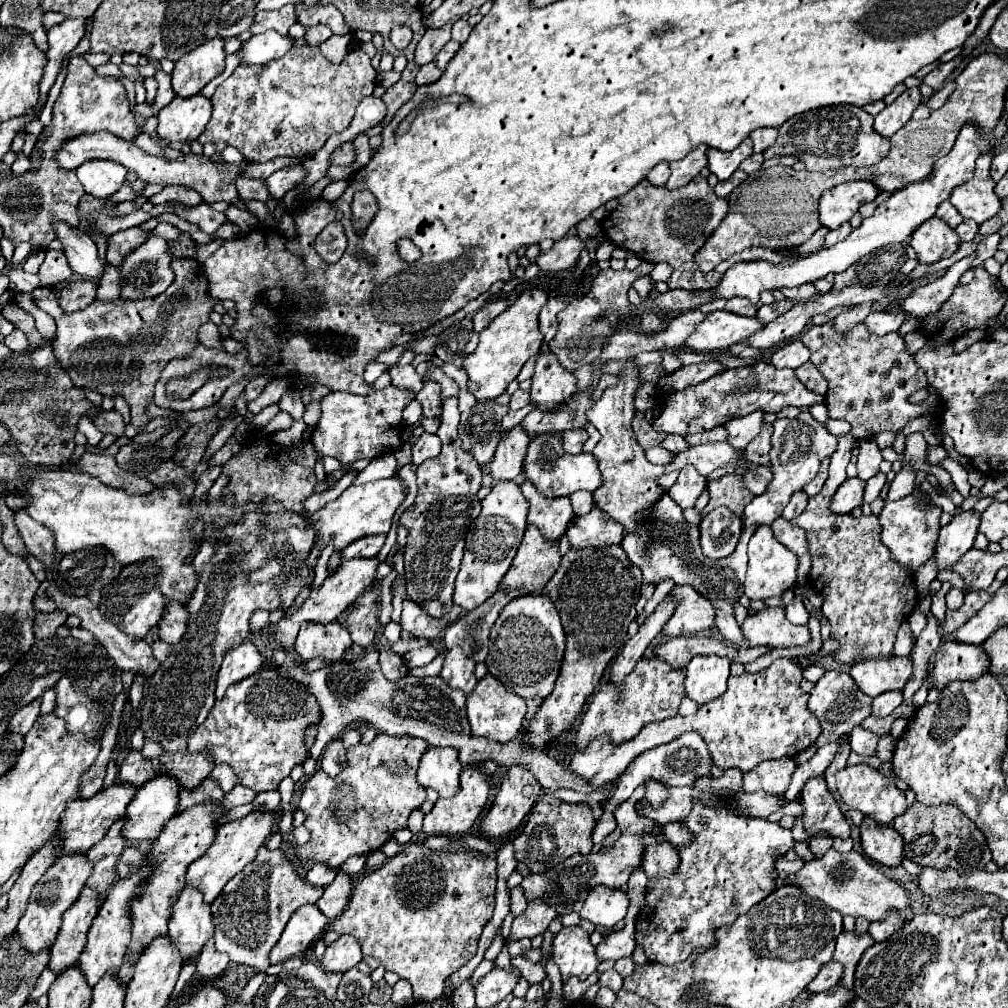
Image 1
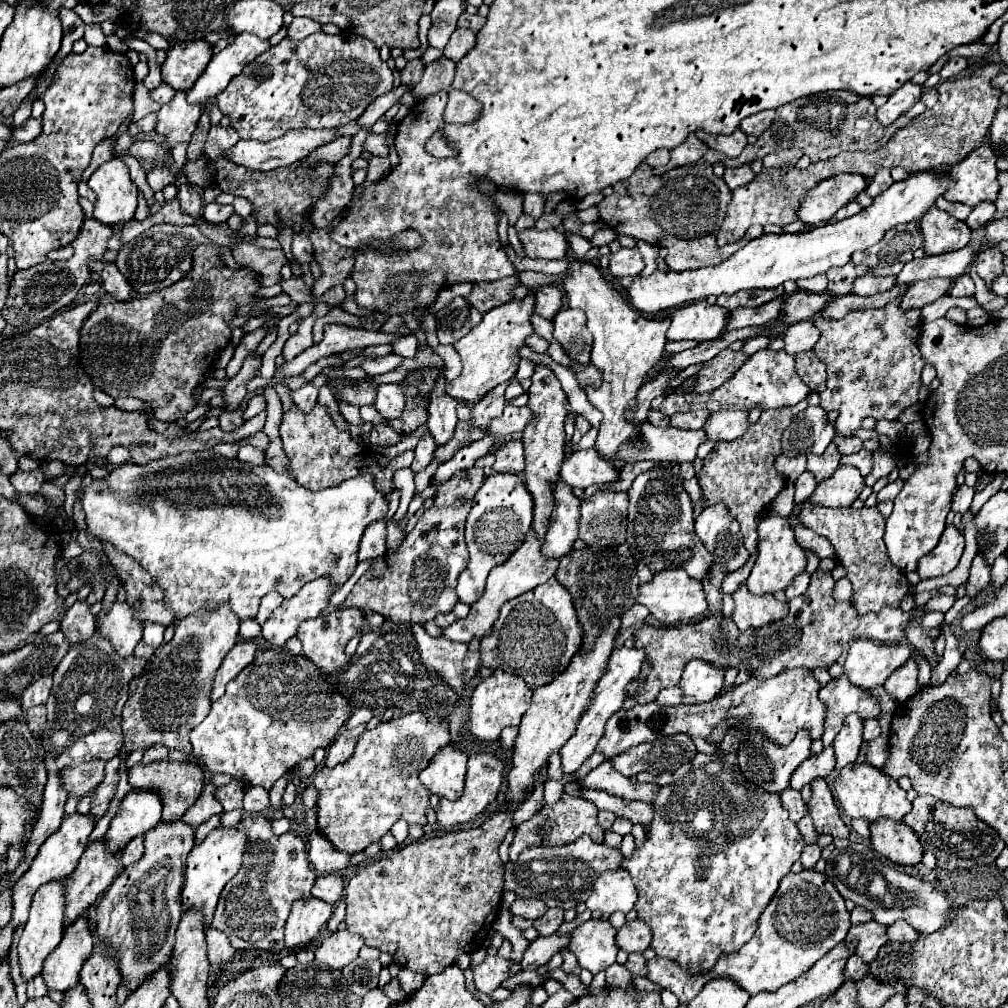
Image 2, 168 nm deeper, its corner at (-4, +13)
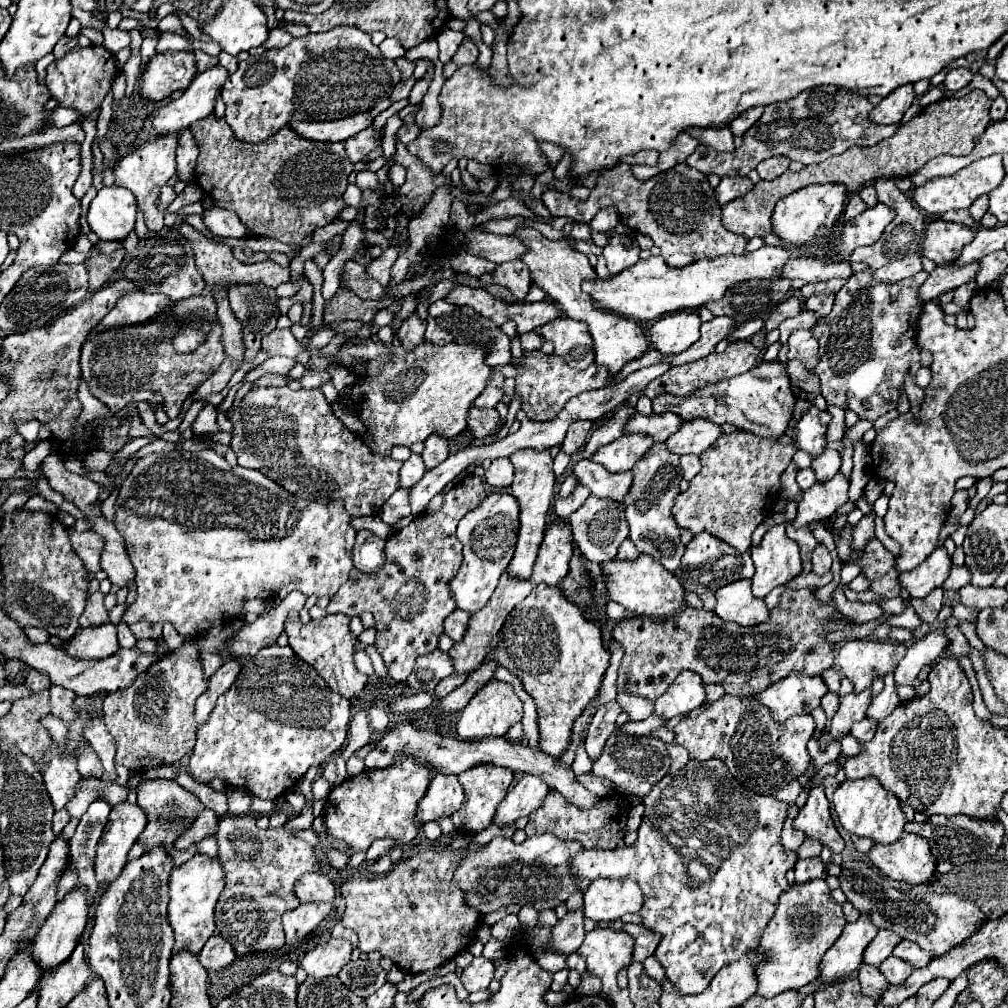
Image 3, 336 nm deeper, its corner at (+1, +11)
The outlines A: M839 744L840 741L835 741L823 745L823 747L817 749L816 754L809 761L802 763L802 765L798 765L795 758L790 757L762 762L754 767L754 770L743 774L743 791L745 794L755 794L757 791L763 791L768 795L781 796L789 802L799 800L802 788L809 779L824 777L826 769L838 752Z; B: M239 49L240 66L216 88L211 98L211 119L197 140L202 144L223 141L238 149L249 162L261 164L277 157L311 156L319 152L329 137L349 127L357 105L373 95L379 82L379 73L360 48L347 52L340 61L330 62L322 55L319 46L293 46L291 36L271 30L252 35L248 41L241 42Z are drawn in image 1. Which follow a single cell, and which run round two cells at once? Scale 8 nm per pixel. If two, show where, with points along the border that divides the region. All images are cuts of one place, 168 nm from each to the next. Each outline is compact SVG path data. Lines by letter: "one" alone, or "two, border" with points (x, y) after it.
A: two, border (797, 764), (789, 781), (782, 797)
B: two, border (293, 46), (281, 57), (268, 61), (264, 65), (240, 66)

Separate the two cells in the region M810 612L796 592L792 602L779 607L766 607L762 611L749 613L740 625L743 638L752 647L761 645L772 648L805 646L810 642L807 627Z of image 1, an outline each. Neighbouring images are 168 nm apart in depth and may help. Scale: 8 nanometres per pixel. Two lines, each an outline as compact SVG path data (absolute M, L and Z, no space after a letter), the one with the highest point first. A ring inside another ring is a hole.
M798 592L791 603L784 605L784 611L788 621L794 625L807 625L811 616L802 602L802 595Z
M784 605L749 613L743 622L740 625L741 634L752 647L790 648L805 646L811 640L807 625L794 625L788 621Z

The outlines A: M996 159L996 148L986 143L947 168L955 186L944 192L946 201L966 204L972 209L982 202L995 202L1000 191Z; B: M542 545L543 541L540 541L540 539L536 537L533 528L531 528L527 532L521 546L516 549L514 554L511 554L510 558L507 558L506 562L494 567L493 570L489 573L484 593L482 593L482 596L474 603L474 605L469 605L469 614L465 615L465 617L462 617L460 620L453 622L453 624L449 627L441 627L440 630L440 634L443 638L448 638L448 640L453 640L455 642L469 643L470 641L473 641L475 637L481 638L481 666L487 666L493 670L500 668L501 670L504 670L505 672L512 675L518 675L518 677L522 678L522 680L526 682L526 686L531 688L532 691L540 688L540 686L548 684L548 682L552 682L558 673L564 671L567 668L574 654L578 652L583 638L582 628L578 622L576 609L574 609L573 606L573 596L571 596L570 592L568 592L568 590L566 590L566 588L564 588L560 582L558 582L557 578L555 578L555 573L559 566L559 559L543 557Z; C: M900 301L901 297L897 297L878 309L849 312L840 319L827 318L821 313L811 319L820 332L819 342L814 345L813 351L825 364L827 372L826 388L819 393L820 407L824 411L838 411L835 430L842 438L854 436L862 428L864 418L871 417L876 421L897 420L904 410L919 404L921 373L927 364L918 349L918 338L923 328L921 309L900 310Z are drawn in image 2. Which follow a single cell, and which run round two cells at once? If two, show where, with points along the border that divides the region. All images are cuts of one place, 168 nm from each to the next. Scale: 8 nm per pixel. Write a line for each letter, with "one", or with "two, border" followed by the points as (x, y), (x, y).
A: one
B: two, border (554, 577), (511, 597), (499, 609), (491, 630), (481, 638)
C: one

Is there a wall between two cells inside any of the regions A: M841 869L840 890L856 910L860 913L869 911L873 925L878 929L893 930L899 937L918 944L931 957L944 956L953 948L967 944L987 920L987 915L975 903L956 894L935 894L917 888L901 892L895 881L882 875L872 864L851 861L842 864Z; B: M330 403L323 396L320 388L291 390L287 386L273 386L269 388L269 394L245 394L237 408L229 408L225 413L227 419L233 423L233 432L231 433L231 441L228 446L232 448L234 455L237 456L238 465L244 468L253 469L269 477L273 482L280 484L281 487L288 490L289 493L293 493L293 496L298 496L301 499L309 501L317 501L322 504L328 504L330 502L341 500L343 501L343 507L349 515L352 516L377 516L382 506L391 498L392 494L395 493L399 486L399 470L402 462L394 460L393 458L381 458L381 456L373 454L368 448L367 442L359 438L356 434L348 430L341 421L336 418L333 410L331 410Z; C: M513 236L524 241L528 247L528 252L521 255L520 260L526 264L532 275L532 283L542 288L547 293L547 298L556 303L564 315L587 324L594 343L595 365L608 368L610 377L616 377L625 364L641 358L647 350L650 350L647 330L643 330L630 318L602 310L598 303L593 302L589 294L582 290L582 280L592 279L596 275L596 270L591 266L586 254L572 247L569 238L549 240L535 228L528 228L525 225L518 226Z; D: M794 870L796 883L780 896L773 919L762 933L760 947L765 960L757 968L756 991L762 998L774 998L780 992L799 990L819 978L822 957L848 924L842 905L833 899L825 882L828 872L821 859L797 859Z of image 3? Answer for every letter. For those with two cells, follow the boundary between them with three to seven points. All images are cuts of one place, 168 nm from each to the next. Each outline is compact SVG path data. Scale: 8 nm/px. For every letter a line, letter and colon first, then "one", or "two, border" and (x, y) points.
A: one
B: one
C: one
D: two, border (824, 879), (815, 878), (804, 883), (796, 883)

